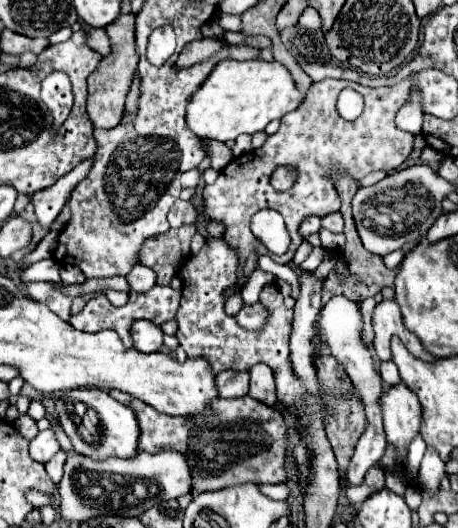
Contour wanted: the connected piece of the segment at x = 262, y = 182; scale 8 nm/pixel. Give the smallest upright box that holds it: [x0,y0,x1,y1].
[201,79,413,287]

